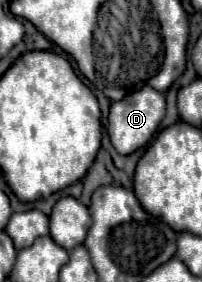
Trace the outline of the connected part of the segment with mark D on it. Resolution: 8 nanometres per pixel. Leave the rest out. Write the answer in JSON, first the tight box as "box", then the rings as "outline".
{"box":[108,88,166,156],"outline":[[[154,88],[136,90],[136,92],[124,96],[120,102],[112,102],[110,116],[108,116],[108,136],[110,136],[112,146],[118,150],[118,154],[128,156],[128,154],[136,152],[138,148],[146,146],[154,138],[154,134],[164,118],[164,110],[166,110],[164,94],[156,92]]]}

